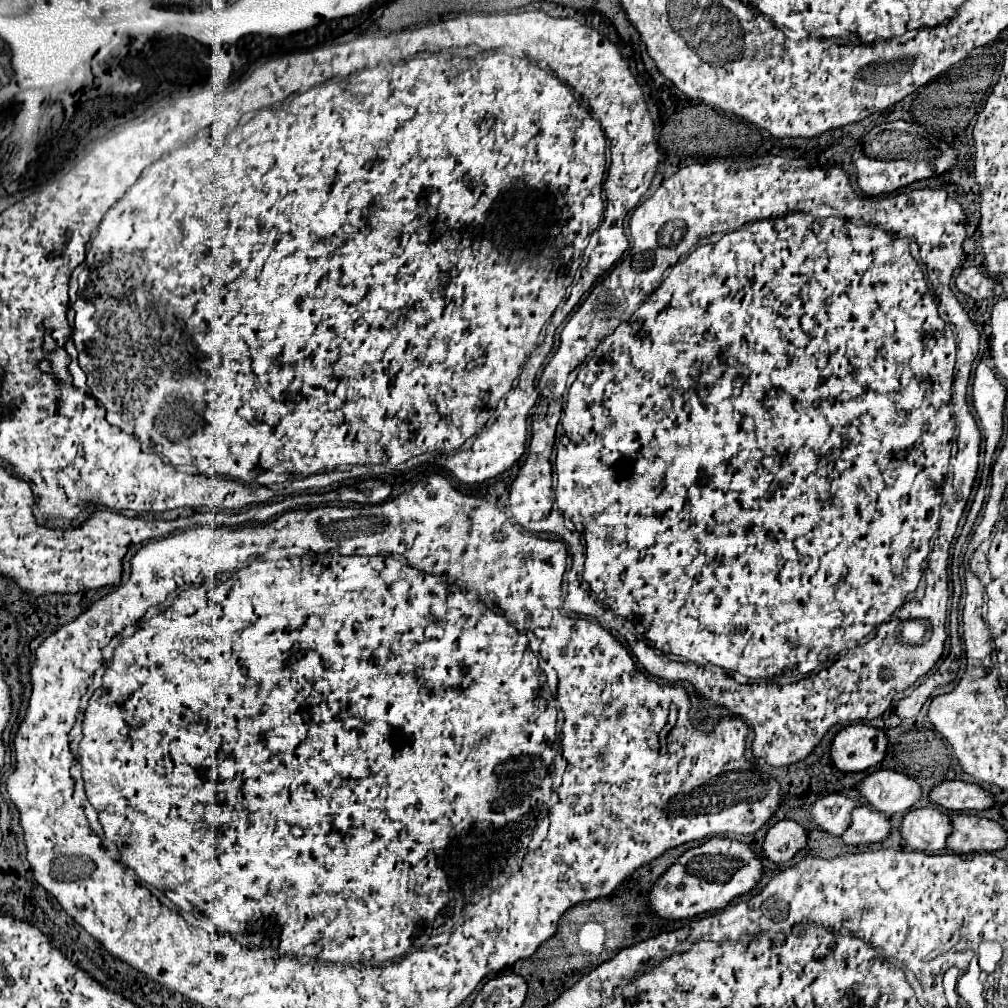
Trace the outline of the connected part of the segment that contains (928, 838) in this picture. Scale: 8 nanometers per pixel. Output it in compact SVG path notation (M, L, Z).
M937 808L911 810L901 824L901 836L913 850L919 852L945 850L951 832L951 816Z

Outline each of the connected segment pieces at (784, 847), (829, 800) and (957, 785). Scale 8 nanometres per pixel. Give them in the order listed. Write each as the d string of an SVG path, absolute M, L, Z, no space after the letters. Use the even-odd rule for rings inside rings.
M781 820L765 836L763 850L773 862L787 862L807 846L809 832L791 820Z
M827 794L811 806L811 818L829 834L841 836L851 826L851 812L861 802L843 794Z
M961 780L943 782L933 788L929 796L935 804L945 810L965 812L965 810L987 810L995 806L993 794L985 792L979 784L965 784Z

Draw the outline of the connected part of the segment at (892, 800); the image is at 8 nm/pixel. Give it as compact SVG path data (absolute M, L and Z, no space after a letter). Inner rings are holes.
M877 770L857 786L863 802L887 816L909 812L923 796L921 786L895 770Z

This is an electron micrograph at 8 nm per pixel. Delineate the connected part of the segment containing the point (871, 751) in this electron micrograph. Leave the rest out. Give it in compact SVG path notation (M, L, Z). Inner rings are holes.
M867 724L847 726L831 744L831 760L843 772L865 772L883 762L887 744L889 738L879 728Z

